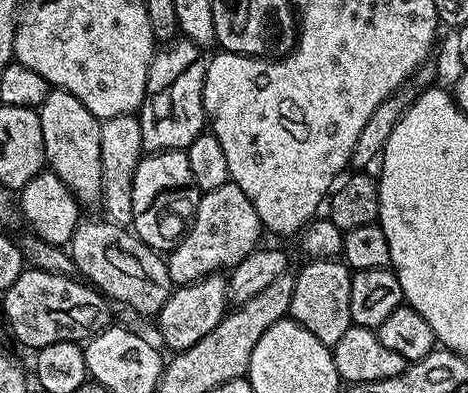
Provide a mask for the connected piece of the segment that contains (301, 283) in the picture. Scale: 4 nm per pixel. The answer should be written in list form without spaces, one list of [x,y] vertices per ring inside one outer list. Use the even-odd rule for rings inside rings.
[[[316,258],[305,264],[307,266],[296,274],[296,292],[292,292],[289,317],[308,328],[316,340],[333,348],[352,324],[349,310],[352,271],[345,262],[332,258]]]

